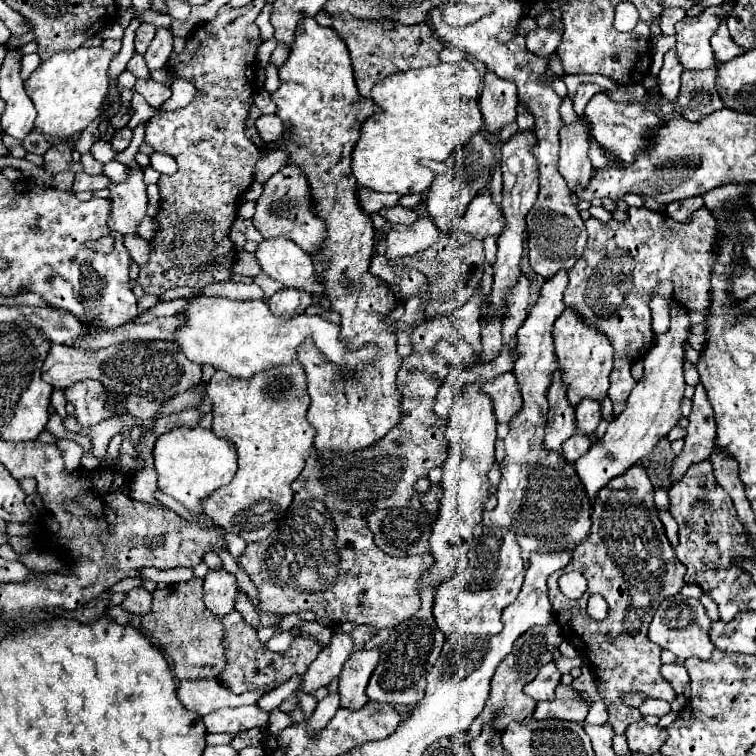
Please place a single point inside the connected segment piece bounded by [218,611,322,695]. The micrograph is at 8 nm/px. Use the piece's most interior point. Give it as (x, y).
(249, 665)

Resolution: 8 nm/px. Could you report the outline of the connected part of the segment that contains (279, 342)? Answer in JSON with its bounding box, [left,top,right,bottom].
[174,297,378,377]

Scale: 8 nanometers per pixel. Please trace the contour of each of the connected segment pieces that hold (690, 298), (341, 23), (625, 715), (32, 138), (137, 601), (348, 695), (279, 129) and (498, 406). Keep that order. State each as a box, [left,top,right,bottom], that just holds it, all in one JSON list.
[[564,207,720,417],[330,15,444,97],[548,465,686,735],[22,129,50,155],[122,587,152,615],[340,649,380,709],[256,115,284,143],[480,373,522,423]]

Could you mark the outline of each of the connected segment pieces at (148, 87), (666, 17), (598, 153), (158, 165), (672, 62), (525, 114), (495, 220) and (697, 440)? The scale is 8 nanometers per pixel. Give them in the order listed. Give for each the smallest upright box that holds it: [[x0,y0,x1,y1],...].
[[134,81,170,107],[662,7,686,35],[589,139,608,169],[150,153,178,175],[658,49,684,101],[517,104,534,131],[450,191,504,239],[670,383,716,483]]

